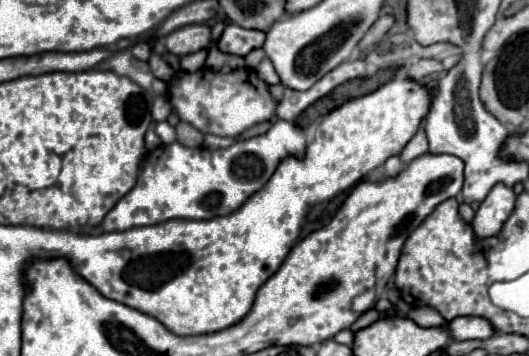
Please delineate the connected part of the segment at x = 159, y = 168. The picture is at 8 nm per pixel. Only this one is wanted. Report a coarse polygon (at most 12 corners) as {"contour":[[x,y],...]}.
{"contour":[[275,121],[227,149],[161,145],[93,229],[237,211],[305,133]]}

